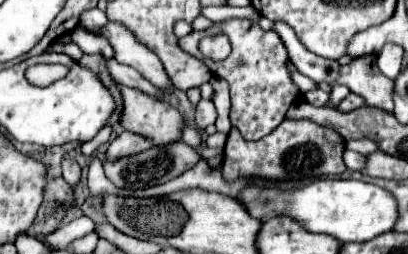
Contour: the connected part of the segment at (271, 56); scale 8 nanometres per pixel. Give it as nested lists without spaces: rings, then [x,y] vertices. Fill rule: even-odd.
[[[229,19],[207,31],[193,31],[187,37],[181,37],[179,45],[189,55],[205,59],[207,67],[217,77],[223,77],[229,83],[229,89],[231,89],[229,119],[231,119],[231,125],[239,129],[239,133],[247,141],[257,141],[265,137],[267,133],[271,133],[281,123],[281,117],[285,117],[287,109],[301,97],[301,91],[293,83],[289,67],[287,67],[289,55],[283,41],[279,39],[279,35],[275,35],[275,31],[263,31],[257,23],[249,19]],[[217,31],[225,33],[231,41],[231,55],[223,61],[205,59],[199,51],[199,41],[205,35],[211,35]]]

